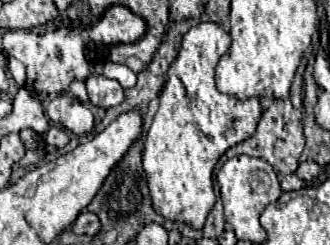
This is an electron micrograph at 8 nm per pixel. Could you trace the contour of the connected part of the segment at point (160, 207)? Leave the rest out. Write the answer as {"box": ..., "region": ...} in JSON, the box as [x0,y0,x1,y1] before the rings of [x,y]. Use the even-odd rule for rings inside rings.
{"box":[142,23,262,229],"region":[[[200,23],[184,35],[180,55],[168,71],[166,85],[160,93],[160,107],[142,151],[142,169],[154,211],[164,219],[182,221],[194,229],[204,227],[216,201],[212,189],[216,161],[230,147],[248,139],[262,117],[258,97],[240,101],[216,89],[214,69],[228,47],[230,35],[218,23]]]}

